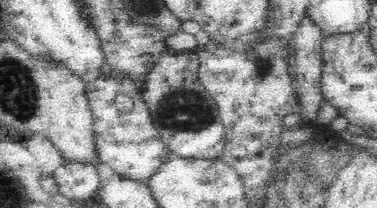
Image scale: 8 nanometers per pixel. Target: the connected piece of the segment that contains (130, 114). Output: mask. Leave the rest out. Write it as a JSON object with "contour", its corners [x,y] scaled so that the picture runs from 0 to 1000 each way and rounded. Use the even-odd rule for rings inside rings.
{"contour":[[[273,332],[252,380],[225,399],[225,447],[247,567],[255,745],[281,832],[387,875],[419,803],[446,779],[451,721],[411,615],[366,385],[318,341]]]}

